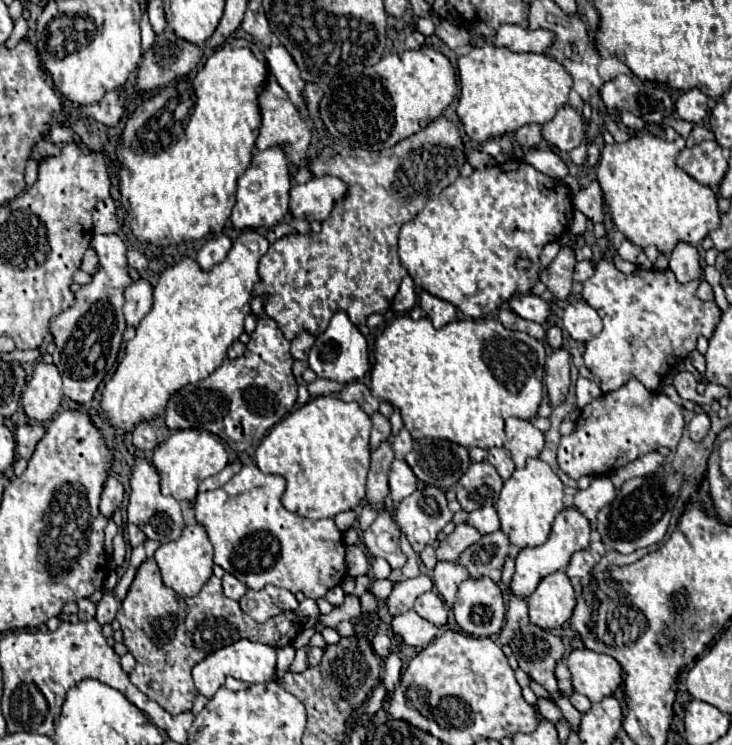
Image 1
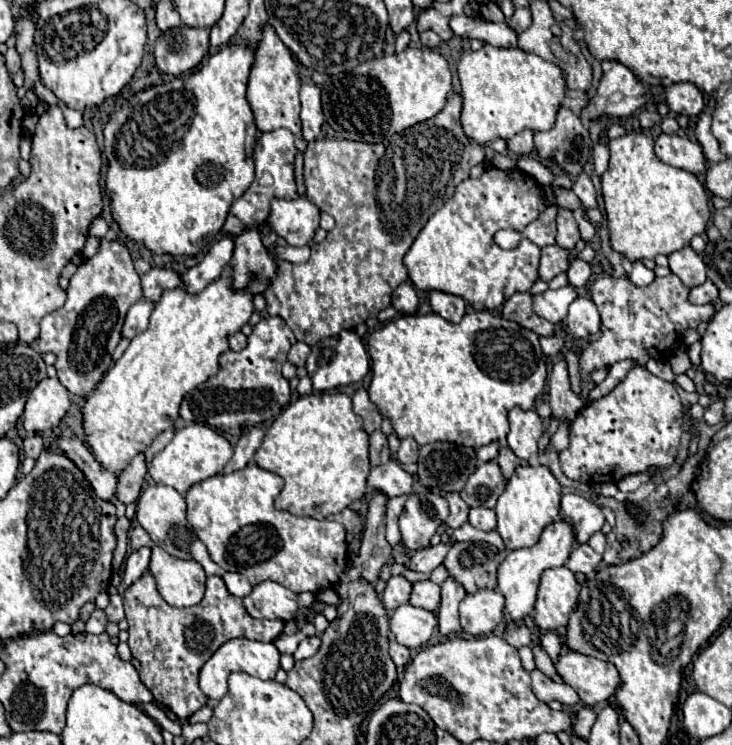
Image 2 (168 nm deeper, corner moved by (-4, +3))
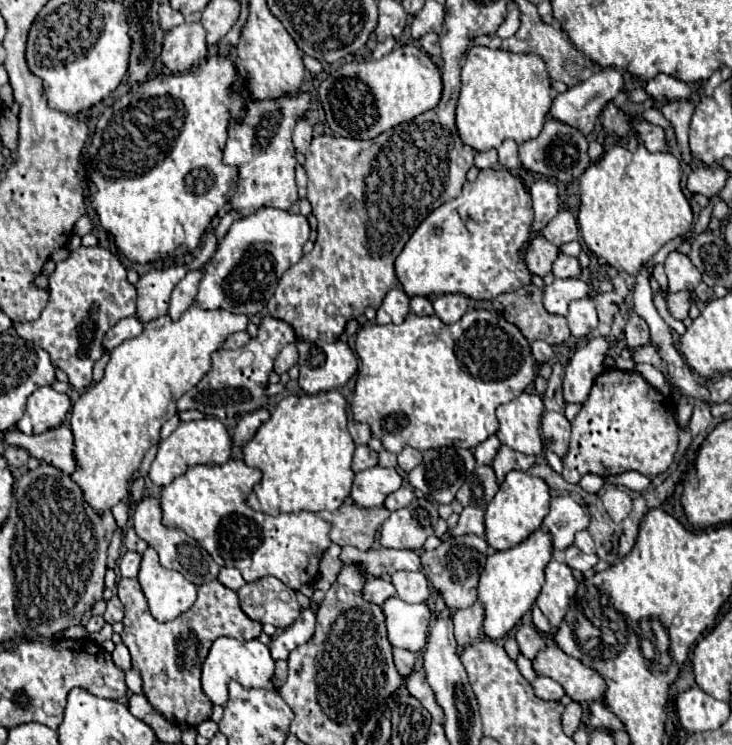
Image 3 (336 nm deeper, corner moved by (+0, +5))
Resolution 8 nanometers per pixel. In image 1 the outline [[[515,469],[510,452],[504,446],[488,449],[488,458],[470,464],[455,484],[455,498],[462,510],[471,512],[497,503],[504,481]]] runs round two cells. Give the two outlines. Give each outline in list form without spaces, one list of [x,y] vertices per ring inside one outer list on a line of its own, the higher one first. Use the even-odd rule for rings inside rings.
[[[504,446],[488,449],[488,462],[494,466],[502,480],[507,481],[515,471],[515,463],[511,458],[510,452]]]
[[[487,459],[472,463],[455,484],[455,498],[465,512],[494,505],[499,499],[503,483],[496,468]]]

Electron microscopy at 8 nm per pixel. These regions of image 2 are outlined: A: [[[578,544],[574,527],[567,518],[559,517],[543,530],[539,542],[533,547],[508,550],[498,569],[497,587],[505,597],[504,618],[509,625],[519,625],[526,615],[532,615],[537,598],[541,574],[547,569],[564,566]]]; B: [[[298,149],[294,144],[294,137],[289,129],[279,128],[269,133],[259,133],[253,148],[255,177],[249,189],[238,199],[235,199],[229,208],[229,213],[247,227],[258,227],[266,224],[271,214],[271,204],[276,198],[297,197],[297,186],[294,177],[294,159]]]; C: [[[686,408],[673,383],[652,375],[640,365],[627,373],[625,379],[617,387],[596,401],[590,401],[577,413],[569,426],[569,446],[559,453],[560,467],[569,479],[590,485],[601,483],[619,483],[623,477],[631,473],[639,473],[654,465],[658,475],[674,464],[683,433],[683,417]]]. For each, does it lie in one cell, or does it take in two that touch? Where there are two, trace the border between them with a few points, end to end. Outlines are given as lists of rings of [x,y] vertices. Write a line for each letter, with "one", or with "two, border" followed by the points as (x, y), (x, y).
A: one
B: one
C: one

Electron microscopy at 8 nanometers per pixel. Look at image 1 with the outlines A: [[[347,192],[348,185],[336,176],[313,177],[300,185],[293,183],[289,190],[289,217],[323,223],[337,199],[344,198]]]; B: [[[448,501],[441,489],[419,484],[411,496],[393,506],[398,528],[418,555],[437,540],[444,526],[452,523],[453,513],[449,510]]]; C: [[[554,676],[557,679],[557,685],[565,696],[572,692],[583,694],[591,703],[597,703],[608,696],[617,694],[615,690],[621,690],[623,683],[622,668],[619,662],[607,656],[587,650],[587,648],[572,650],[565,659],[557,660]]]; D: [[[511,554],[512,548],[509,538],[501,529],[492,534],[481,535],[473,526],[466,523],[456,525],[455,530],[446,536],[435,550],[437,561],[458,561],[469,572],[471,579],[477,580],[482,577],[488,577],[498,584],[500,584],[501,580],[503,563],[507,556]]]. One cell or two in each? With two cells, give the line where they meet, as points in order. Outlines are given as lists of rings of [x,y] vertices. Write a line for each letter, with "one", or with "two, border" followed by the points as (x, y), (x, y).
A: one
B: one
C: two, border (564, 659), (563, 661), (570, 674), (570, 682), (574, 691)
D: two, border (481, 537), (472, 543), (458, 557), (458, 560)

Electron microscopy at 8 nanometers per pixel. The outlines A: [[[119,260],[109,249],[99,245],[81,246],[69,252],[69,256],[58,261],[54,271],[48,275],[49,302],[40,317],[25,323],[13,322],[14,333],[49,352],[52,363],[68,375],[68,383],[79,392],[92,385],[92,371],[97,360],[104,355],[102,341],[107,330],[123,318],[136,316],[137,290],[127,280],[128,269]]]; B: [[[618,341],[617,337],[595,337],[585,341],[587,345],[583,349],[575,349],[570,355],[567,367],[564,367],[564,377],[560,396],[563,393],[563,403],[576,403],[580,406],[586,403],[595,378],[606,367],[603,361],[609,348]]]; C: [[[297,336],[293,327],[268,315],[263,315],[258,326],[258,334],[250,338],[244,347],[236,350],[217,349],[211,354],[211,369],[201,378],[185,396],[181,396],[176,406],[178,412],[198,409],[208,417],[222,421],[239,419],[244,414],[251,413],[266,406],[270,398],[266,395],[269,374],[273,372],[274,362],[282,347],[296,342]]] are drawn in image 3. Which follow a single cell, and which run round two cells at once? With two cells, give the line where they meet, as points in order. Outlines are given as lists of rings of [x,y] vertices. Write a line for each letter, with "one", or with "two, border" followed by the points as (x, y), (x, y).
A: one
B: one
C: one

